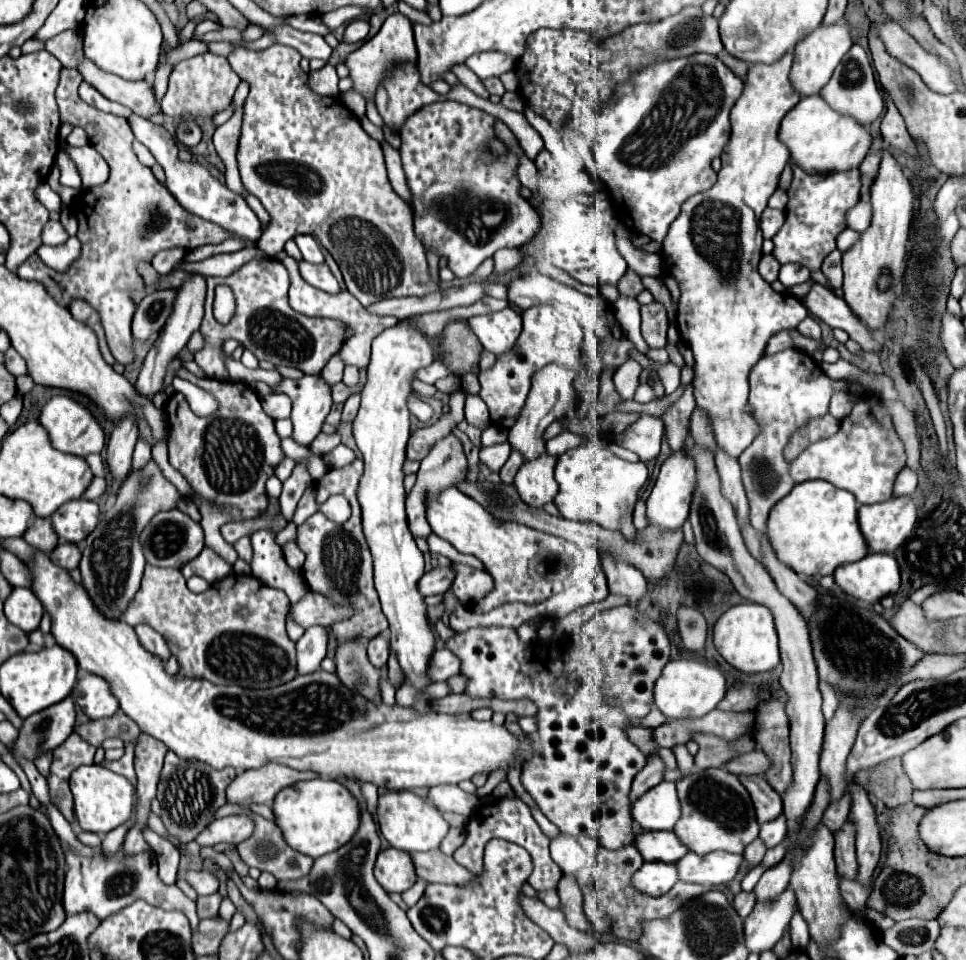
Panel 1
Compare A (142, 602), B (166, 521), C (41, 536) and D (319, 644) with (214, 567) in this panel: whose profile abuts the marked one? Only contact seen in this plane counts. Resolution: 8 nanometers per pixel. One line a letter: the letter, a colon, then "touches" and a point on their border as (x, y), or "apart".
A: touches (222, 578)
B: touches (192, 559)
C: apart
D: apart

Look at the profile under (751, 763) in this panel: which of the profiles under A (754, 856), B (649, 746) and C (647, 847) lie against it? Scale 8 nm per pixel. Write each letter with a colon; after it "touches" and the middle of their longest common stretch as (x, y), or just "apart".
A: apart
B: apart
C: apart

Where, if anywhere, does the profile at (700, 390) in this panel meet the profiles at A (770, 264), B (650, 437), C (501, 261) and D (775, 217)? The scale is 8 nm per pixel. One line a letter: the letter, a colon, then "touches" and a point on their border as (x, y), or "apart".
A: touches (759, 273)
B: apart
C: apart
D: touches (758, 222)

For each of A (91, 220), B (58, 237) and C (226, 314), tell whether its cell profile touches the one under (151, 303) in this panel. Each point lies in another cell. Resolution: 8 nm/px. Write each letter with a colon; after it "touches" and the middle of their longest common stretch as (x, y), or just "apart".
A: touches (130, 324)
B: apart
C: apart

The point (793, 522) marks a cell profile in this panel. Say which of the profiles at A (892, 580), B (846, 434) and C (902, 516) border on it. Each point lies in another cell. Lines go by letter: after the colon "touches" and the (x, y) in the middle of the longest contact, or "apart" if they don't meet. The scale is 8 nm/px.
A: touches (849, 563)
B: touches (832, 485)
C: touches (860, 529)

